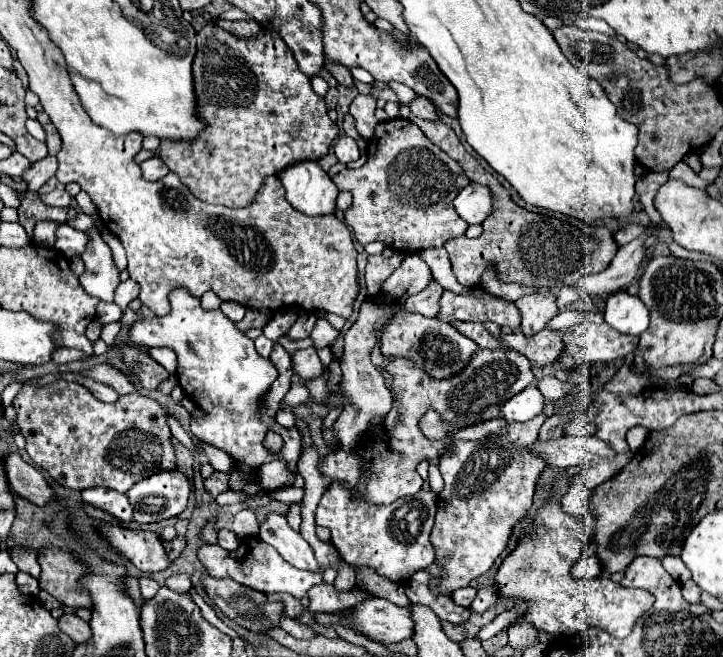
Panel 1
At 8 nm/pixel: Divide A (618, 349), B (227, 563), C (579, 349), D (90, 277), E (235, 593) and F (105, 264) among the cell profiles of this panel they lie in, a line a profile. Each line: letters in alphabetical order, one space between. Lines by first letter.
A C
B
D F
E

